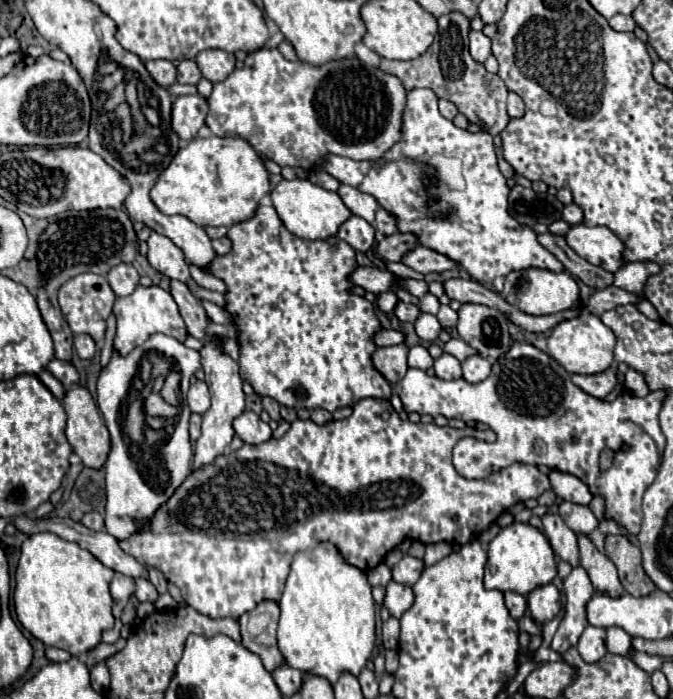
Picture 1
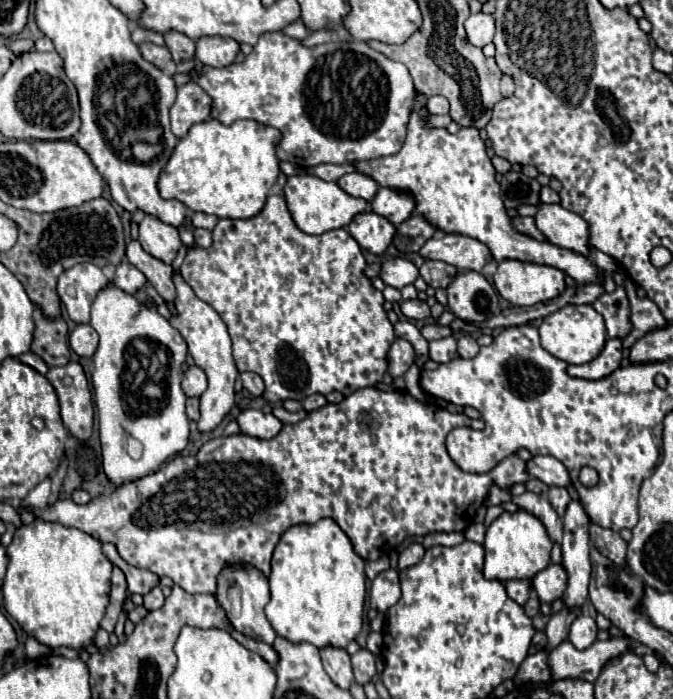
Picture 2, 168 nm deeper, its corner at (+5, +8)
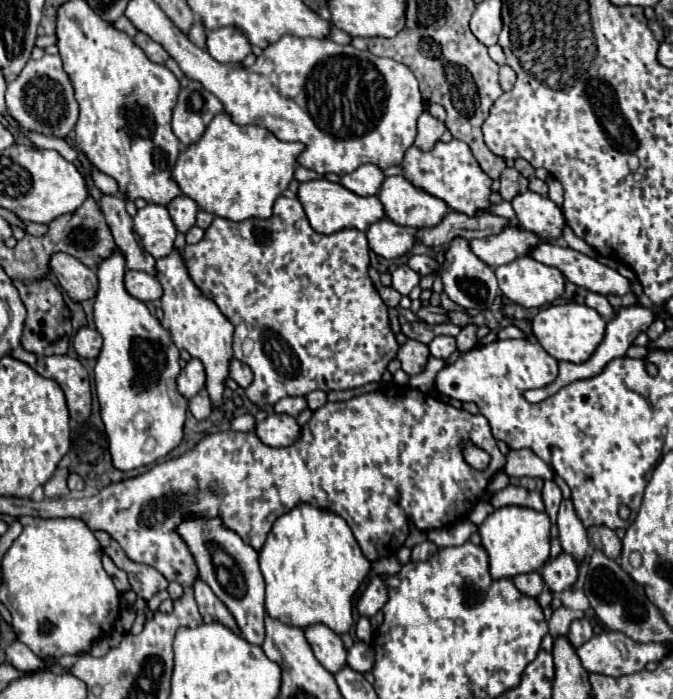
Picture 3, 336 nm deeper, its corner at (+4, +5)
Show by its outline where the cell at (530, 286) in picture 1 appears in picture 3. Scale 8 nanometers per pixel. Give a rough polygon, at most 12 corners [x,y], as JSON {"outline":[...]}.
{"outline":[[531,256],[497,266],[501,292],[523,308],[563,294],[565,276]]}

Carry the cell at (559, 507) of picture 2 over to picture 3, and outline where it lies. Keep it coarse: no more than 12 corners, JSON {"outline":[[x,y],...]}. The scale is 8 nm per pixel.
{"outline":[[553,480],[543,486],[545,512],[551,521],[550,536],[558,537],[557,510],[563,496]]}

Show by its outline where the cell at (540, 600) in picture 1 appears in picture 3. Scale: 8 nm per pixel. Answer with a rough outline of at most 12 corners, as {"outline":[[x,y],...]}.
{"outline":[[561,552],[543,566],[545,586],[553,594],[577,580],[577,562]]}

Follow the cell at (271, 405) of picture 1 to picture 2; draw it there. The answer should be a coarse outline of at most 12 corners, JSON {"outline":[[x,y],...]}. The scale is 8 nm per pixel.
{"outline":[[240,373],[244,385],[254,397],[264,391],[264,381],[256,373]]}

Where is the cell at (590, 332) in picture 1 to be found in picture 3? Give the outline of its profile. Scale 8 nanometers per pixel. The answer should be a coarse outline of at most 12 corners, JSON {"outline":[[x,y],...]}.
{"outline":[[571,302],[543,308],[533,334],[557,360],[591,358],[607,322]]}

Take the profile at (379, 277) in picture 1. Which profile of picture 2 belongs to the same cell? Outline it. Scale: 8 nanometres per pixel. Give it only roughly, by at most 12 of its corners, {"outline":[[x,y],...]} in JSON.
{"outline":[[404,257],[382,263],[382,281],[402,289],[418,277],[418,269]]}

